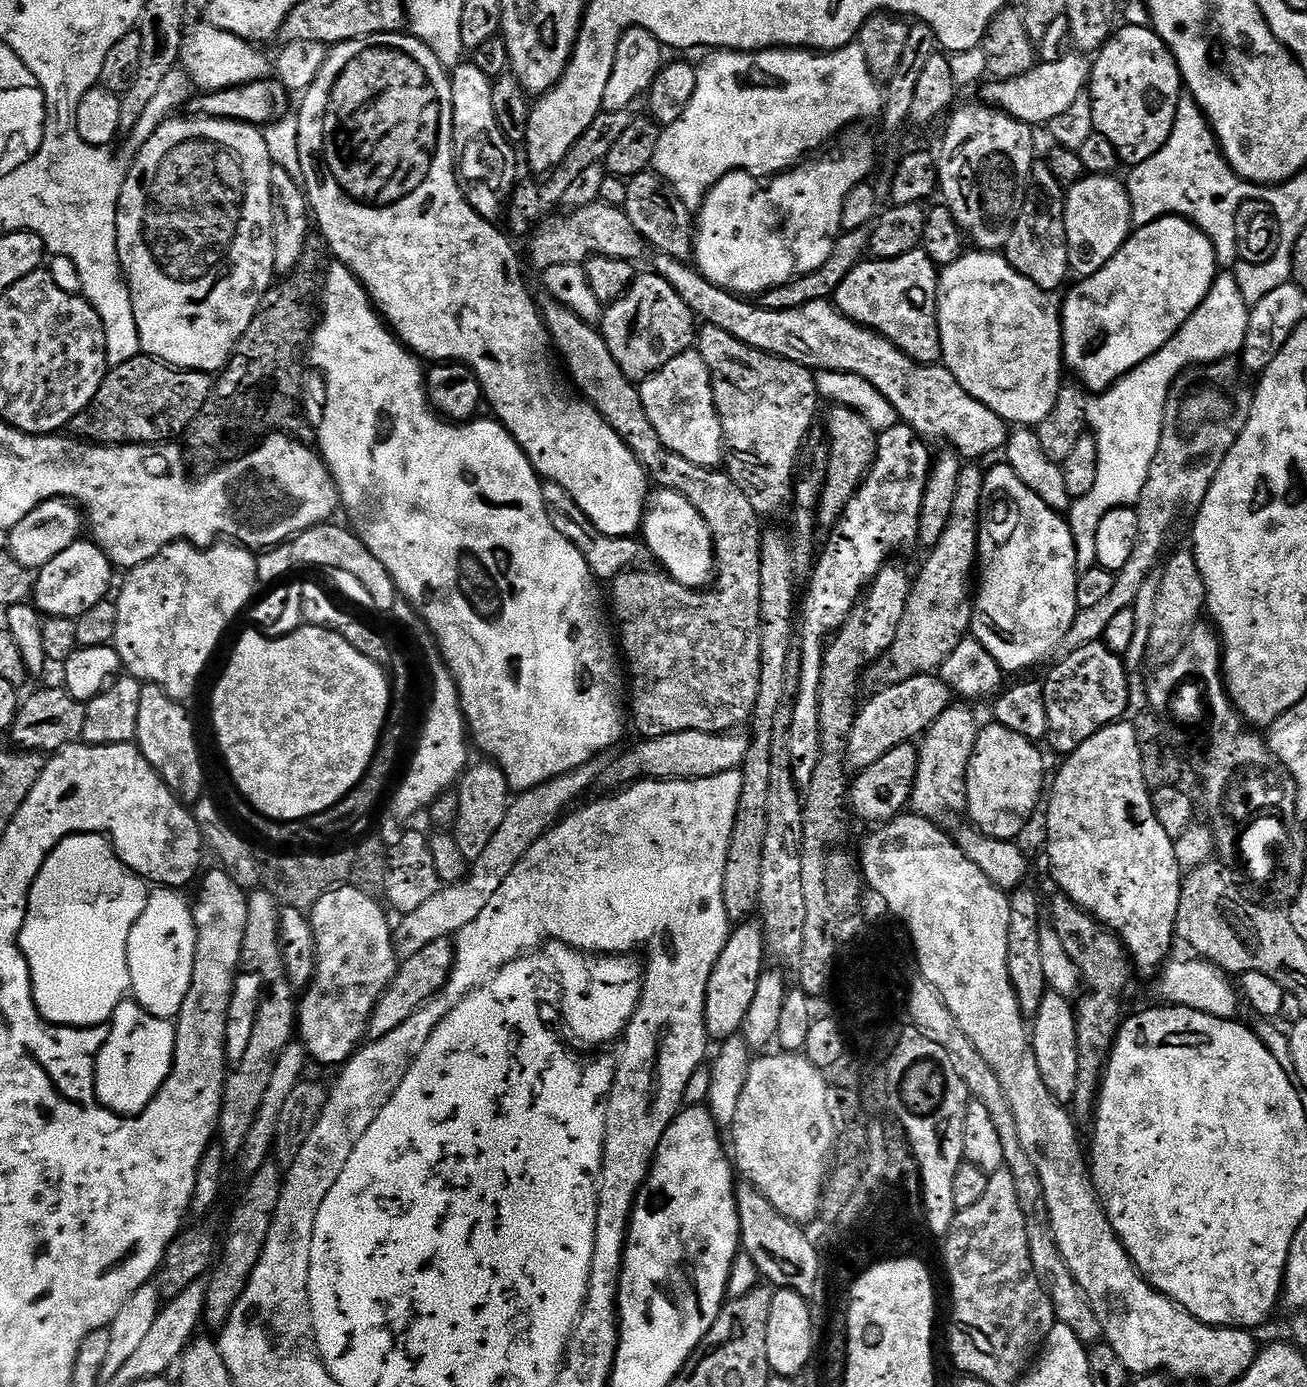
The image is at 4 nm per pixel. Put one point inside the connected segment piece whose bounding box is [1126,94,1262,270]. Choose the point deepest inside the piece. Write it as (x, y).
(1190, 177)

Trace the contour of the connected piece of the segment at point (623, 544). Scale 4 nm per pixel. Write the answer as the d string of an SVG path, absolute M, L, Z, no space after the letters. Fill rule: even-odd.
M544 480L543 485L544 501L548 507L550 522L558 530L558 534L567 538L584 555L597 581L611 582L617 576L621 576L624 572L635 569L639 565L636 564L640 560L640 548L642 552L642 544L639 539L602 534L602 530L598 530L598 526L594 526L594 522L590 522L590 518L580 509L578 502L574 502L574 498L570 498L570 494L566 494L566 490L562 490L562 486L558 486L558 482Z

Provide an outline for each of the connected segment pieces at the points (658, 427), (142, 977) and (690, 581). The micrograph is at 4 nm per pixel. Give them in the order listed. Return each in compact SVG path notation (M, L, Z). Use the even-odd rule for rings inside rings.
M699 351L683 352L639 385L642 406L664 445L694 466L719 469L726 460L722 422L714 402L712 375Z
M156 886L149 891L146 910L134 926L128 943L131 995L144 1007L143 1015L179 1017L182 1002L194 978L196 917L183 891Z
M660 490L651 497L644 513L642 540L656 555L661 569L687 588L707 589L718 572L716 545L712 543L712 531L702 514L686 497L677 492Z

